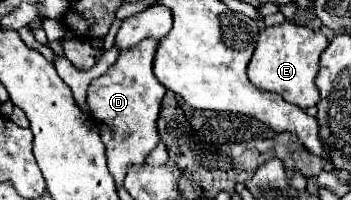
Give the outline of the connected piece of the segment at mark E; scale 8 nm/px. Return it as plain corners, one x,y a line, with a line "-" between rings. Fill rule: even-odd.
293,21
265,27
257,37
255,53
247,67
249,81
263,91
281,95
285,101
301,109
313,107
319,101
319,91
315,85
315,77
319,71
319,57
327,45
329,41
321,31
313,31

